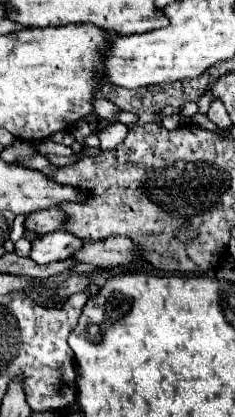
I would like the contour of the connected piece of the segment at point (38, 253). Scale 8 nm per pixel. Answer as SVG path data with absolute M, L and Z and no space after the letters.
M56 231L56 233L46 233L42 239L32 243L32 253L30 259L34 259L40 265L52 263L52 261L62 261L72 257L76 249L80 249L84 241L68 231Z

